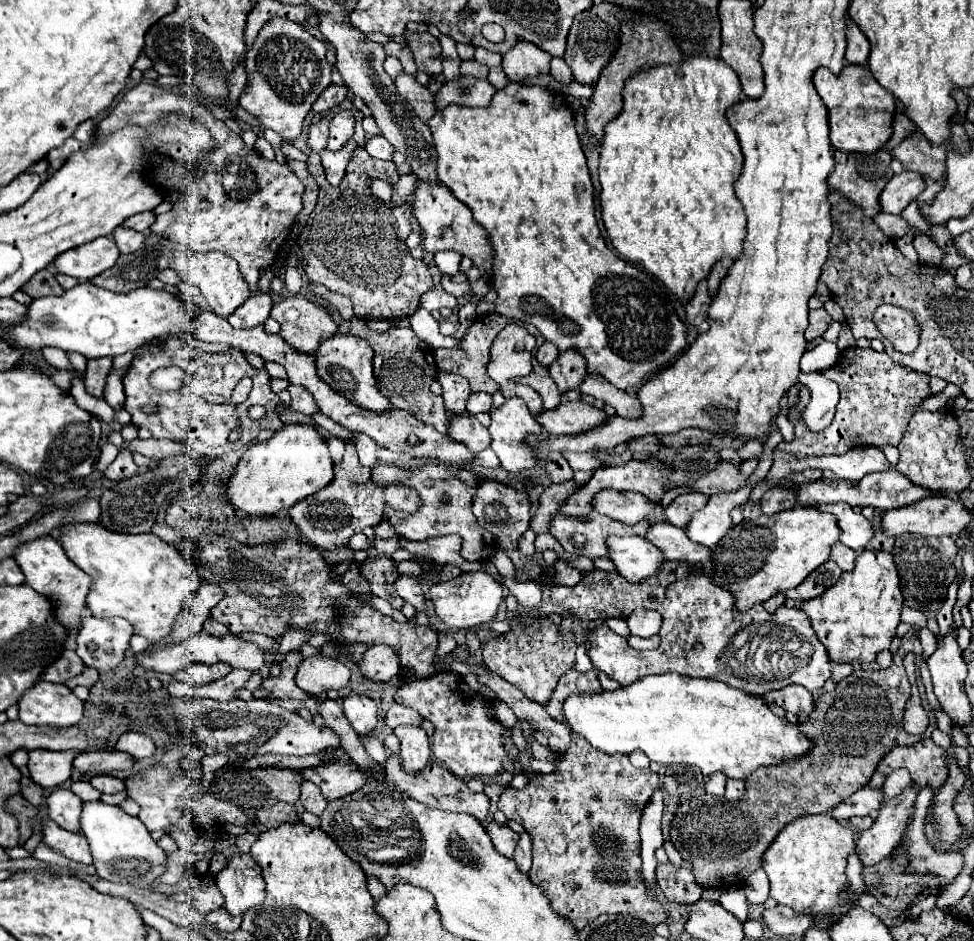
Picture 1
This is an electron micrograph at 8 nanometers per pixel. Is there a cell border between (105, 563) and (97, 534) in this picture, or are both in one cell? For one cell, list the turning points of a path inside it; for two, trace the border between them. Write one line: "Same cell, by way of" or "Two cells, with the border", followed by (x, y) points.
Same cell, by way of (101, 549)

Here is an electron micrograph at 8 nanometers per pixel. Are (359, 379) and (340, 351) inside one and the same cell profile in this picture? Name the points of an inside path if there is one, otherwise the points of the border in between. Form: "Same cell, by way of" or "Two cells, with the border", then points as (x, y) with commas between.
Same cell, by way of (351, 364)

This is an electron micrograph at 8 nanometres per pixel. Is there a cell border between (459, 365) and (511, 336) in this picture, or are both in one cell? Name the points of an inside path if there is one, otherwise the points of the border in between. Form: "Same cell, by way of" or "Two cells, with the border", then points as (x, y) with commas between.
Two cells, with the border (499, 390), (499, 385), (488, 375), (487, 366), (491, 359), (491, 348), (494, 339), (512, 321)

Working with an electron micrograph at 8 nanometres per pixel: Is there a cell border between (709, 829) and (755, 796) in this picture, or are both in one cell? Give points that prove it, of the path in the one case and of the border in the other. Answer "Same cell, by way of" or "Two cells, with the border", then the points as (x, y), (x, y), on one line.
Same cell, by way of (740, 824)

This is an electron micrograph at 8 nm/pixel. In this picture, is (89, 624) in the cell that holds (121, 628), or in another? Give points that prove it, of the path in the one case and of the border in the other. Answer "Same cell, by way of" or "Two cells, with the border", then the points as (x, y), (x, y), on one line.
Same cell, by way of (98, 625)

